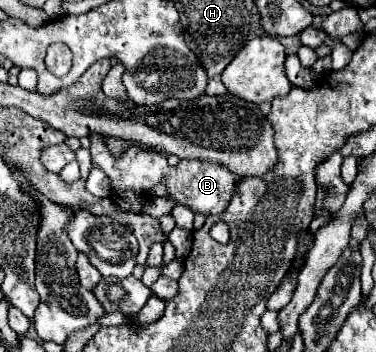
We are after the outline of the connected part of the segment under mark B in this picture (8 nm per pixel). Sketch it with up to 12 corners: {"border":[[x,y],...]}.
{"border":[[91,132],[91,160],[113,190],[157,184],[205,216],[229,206],[237,178],[209,160],[169,166],[161,152],[127,148],[119,160]]}

